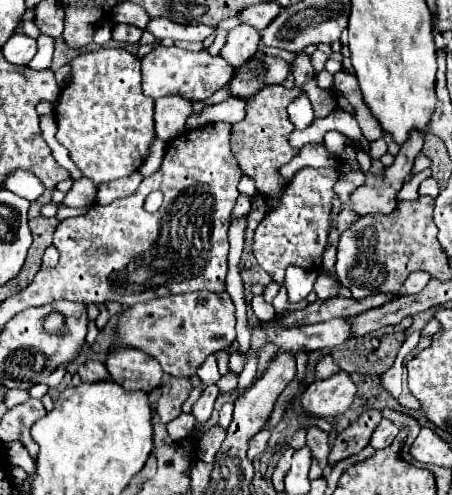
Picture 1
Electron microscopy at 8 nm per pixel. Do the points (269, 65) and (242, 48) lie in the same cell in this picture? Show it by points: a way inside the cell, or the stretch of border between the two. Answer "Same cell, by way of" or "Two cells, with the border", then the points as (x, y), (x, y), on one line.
Two cells, with the border (235, 69), (241, 68), (245, 63), (247, 63), (247, 61), (251, 57), (254, 57), (256, 55), (256, 52), (258, 51)

